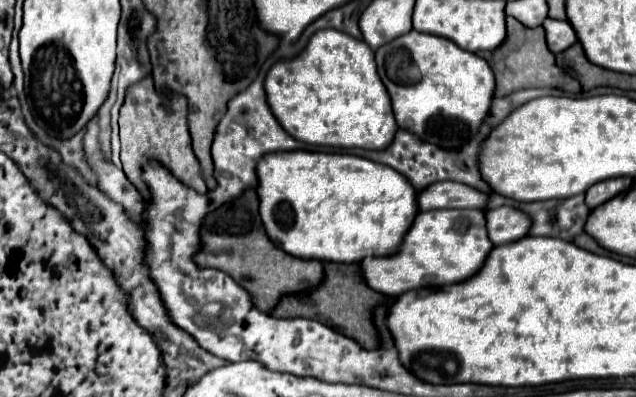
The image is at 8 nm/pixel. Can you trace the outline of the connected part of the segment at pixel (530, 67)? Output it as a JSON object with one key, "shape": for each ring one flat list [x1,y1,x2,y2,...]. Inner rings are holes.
{"shape":[[506,17,506,39,500,45,500,49,484,51,478,55,482,59,486,59,488,65,494,69,494,77,496,77,494,93,498,93,498,97,510,95,512,91,526,89,526,87,558,87,558,89,564,89,570,93,580,93,580,83,556,65,554,55,546,47,542,27,528,29,528,27,520,25,514,17]]}

